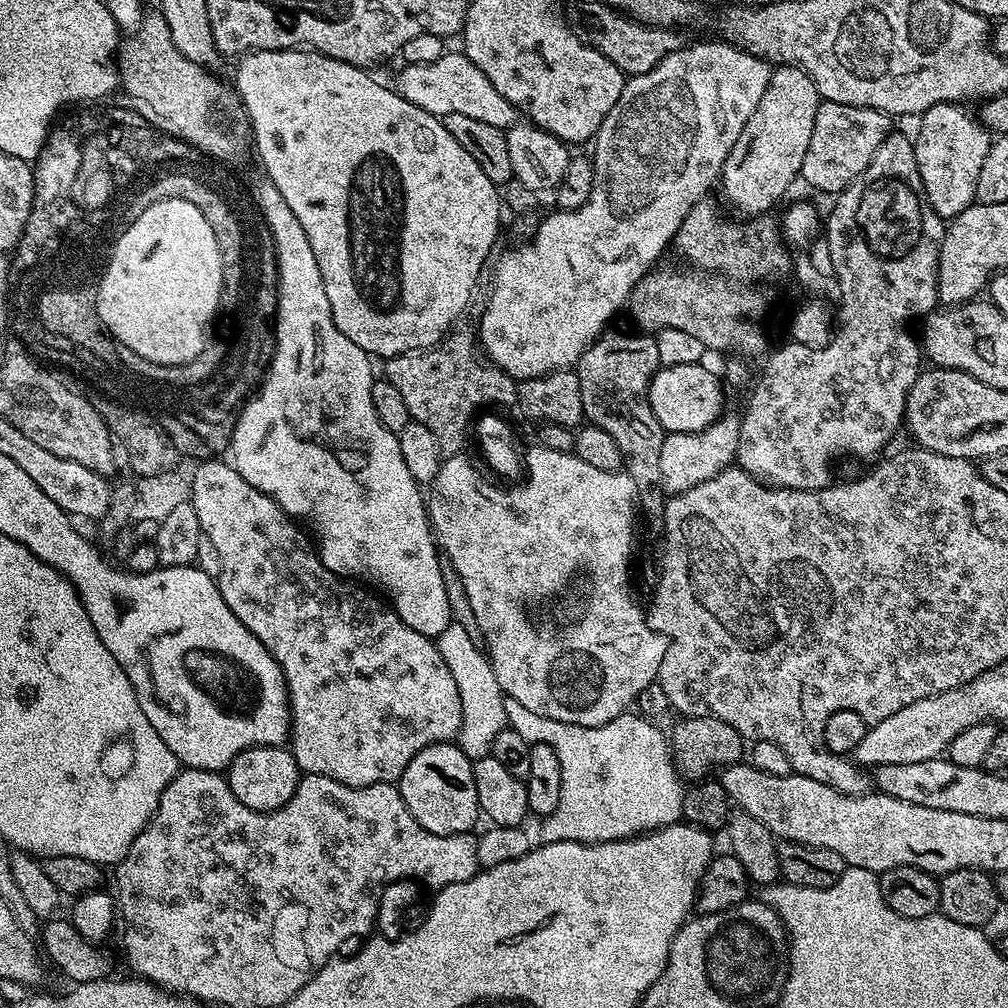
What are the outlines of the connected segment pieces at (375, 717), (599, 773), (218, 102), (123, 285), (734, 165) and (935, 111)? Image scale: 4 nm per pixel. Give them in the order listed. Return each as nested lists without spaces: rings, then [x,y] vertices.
[[[205,459],[197,463],[197,468],[190,472],[191,501],[198,514],[198,523],[202,525],[205,540],[214,542],[214,550],[218,550],[217,558],[222,562],[222,566],[218,569],[218,583],[226,606],[234,610],[234,618],[238,618],[238,622],[242,622],[242,626],[246,626],[246,630],[250,630],[250,634],[254,634],[254,638],[258,638],[258,642],[266,646],[266,650],[284,671],[284,681],[288,683],[288,707],[292,710],[290,751],[296,759],[296,765],[301,773],[325,776],[351,788],[365,788],[375,784],[391,784],[399,781],[406,766],[410,766],[414,754],[418,754],[431,744],[447,744],[455,741],[462,726],[462,698],[459,696],[457,683],[454,682],[449,667],[439,653],[437,641],[433,637],[418,634],[418,630],[410,630],[410,626],[406,626],[406,622],[402,622],[402,618],[398,618],[396,611],[379,595],[371,596],[370,593],[360,589],[363,587],[359,583],[342,576],[335,576],[320,561],[319,551],[314,547],[313,541],[309,537],[308,541],[300,533],[301,525],[293,517],[287,516],[276,500],[262,494],[262,490],[250,486],[250,482],[246,482],[231,463],[223,464],[222,460]]]
[[[509,696],[504,700],[507,727],[527,733],[532,744],[550,745],[562,762],[562,798],[558,798],[558,810],[543,817],[539,838],[543,843],[631,840],[683,817],[686,788],[672,761],[672,745],[650,721],[626,711],[602,726],[578,726],[542,718]]]
[[[145,15],[137,33],[125,35],[118,49],[119,87],[132,99],[132,108],[146,125],[163,132],[174,139],[184,140],[191,148],[217,161],[231,162],[250,148],[250,125],[241,105],[239,95],[228,88],[209,69],[198,66],[178,50],[170,36],[170,26],[166,26],[163,16]]]
[[[162,200],[154,202],[148,210],[144,210],[138,215],[136,221],[126,229],[116,244],[113,245],[111,256],[106,261],[99,278],[99,288],[97,290],[97,314],[103,321],[103,327],[110,330],[112,336],[118,338],[121,345],[128,345],[130,350],[137,352],[142,358],[145,356],[188,356],[188,348],[199,348],[202,346],[200,335],[204,331],[209,331],[210,321],[217,313],[217,289],[223,284],[222,258],[220,257],[214,233],[207,225],[206,218],[201,210],[190,202],[184,200]]]
[[[781,64],[772,68],[772,77],[766,86],[766,94],[762,94],[762,102],[754,106],[754,114],[750,114],[750,122],[742,126],[742,134],[738,134],[738,142],[734,142],[734,150],[726,158],[724,168],[720,171],[719,183],[724,184],[724,196],[736,213],[744,218],[763,216],[773,211],[772,207],[788,192],[788,187],[798,180],[802,170],[802,158],[806,158],[806,150],[810,147],[810,134],[814,134],[814,114],[818,114],[818,106],[822,103],[818,90],[804,71],[790,64]]]
[[[959,103],[930,106],[930,110],[926,110],[919,117],[920,129],[914,132],[918,174],[922,178],[922,186],[930,206],[941,218],[962,214],[962,210],[974,203],[978,190],[978,173],[982,170],[982,162],[986,162],[986,154],[994,139],[993,133],[989,132],[973,113],[971,116],[964,108],[967,107]]]

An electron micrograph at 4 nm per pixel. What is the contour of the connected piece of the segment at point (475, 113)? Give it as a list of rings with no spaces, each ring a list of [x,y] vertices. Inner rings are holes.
[[[448,50],[442,58],[438,58],[438,62],[430,62],[426,66],[404,64],[401,69],[396,76],[396,84],[394,83],[395,91],[399,92],[402,98],[406,98],[406,102],[414,102],[414,106],[430,114],[441,118],[446,114],[466,114],[469,118],[478,118],[478,122],[486,122],[490,126],[498,126],[505,130],[517,123],[518,109],[506,102],[506,98],[502,98],[498,90],[494,90],[494,82],[490,82],[490,78],[486,78],[486,74],[482,74],[482,70],[478,70],[478,66],[474,66],[474,62],[470,62],[470,58],[465,56],[463,51]]]

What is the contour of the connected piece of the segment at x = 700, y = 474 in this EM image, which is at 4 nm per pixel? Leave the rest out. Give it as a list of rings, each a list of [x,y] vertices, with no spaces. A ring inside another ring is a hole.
[[[721,415],[701,432],[669,432],[662,442],[662,482],[665,493],[685,492],[702,482],[710,482],[720,472],[733,467],[738,438],[740,437],[740,416]]]

